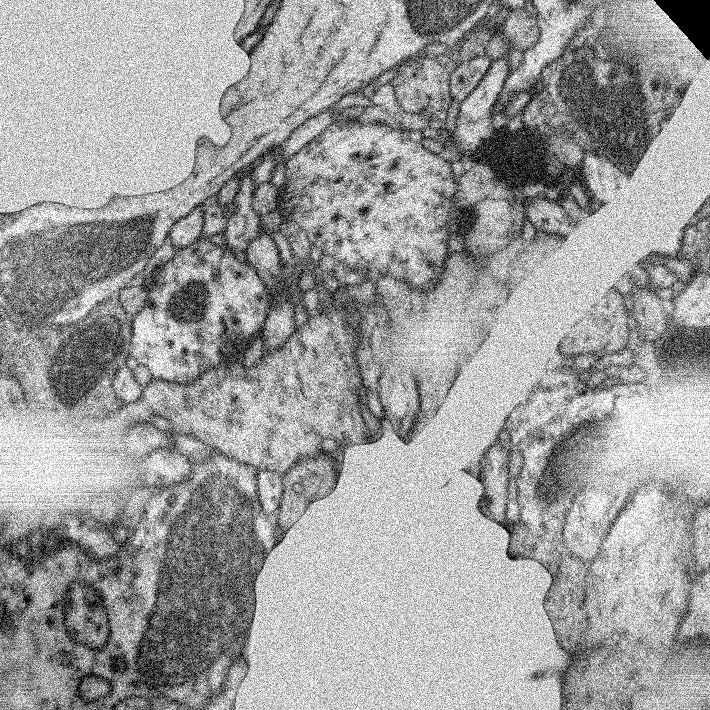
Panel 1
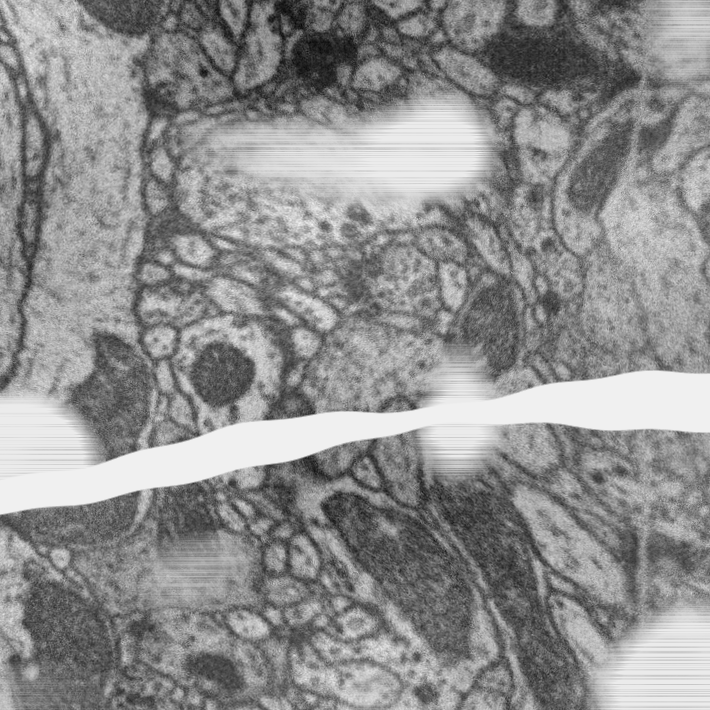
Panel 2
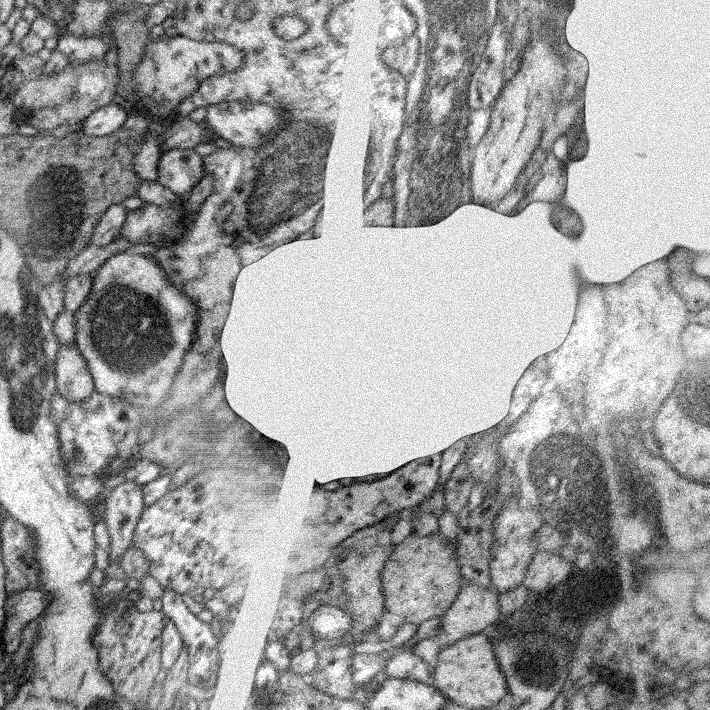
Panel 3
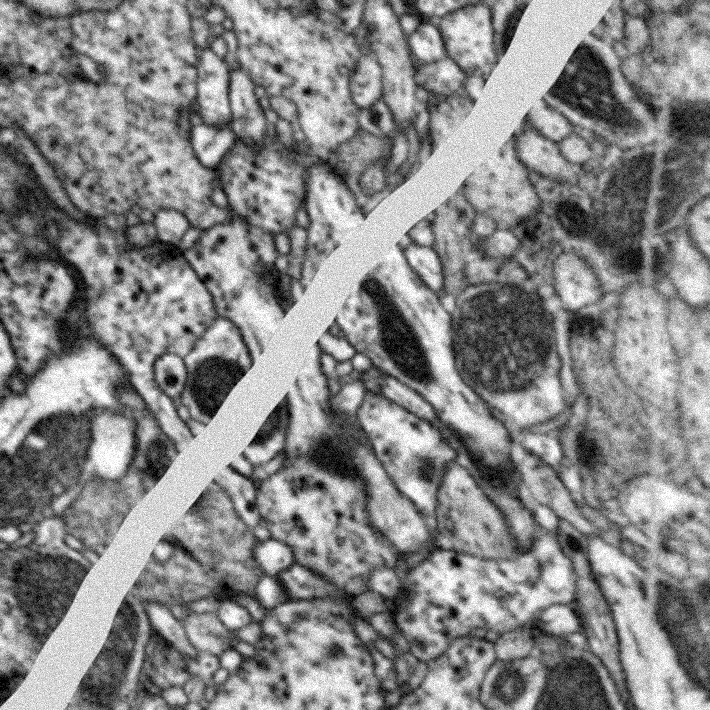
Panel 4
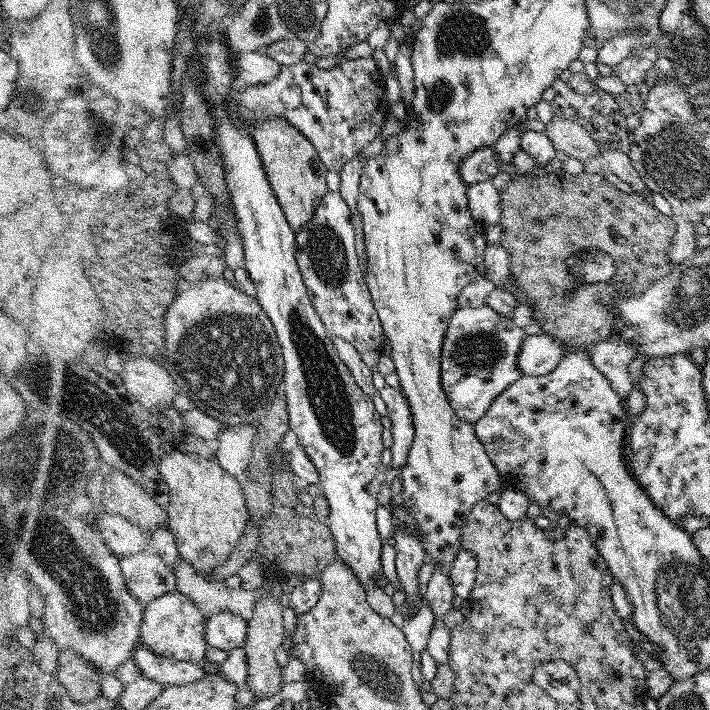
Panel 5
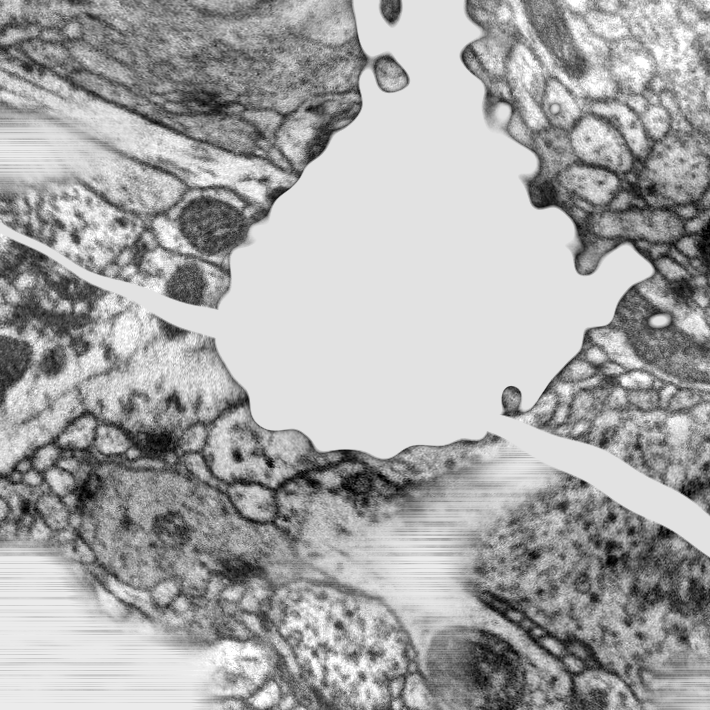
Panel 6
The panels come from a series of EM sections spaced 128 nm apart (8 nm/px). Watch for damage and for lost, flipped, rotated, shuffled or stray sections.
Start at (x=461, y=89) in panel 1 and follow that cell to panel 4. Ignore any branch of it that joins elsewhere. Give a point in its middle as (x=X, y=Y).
(x=212, y=74)

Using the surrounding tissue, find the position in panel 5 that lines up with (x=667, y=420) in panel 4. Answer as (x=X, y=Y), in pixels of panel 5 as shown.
(x=62, y=251)

